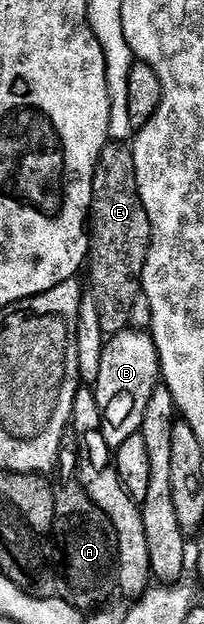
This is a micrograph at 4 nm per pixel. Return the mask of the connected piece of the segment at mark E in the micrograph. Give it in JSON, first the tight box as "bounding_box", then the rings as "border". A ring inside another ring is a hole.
{"bounding_box":[88,141,151,337],"border":[[[120,141],[107,142],[100,153],[100,162],[93,175],[93,205],[88,220],[90,249],[88,268],[90,275],[90,299],[95,303],[100,317],[100,329],[106,337],[118,335],[131,326],[131,315],[134,301],[142,292],[144,265],[151,241],[151,222],[148,221],[147,210],[139,195],[139,183],[136,181],[135,157],[133,148]]]}

